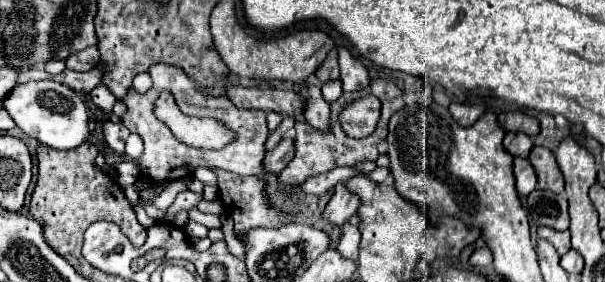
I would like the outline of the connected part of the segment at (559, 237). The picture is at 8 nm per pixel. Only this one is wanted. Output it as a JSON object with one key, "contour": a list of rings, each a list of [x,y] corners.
{"contour":[[[539,226],[537,234],[539,234],[539,238],[549,240],[561,256],[563,256],[565,252],[571,250],[571,238],[569,238],[569,232],[567,232],[567,230],[565,230],[565,232],[557,232],[557,230],[551,230],[551,228],[545,228],[545,226]]]}

